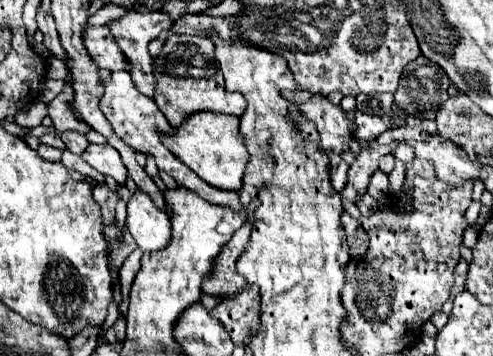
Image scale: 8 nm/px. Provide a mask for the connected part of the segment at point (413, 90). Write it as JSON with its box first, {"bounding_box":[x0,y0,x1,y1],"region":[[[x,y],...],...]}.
{"bounding_box":[395,56,449,118],"region":[[[419,56],[403,70],[399,88],[395,92],[395,104],[403,114],[417,118],[435,118],[439,104],[449,98],[449,78],[435,62]]]}

